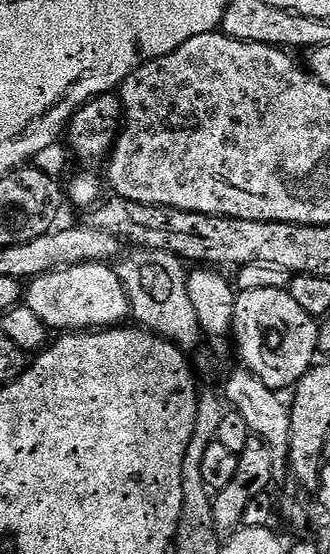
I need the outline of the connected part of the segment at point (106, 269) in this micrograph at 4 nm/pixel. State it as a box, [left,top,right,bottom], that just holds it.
[24,262,130,332]

